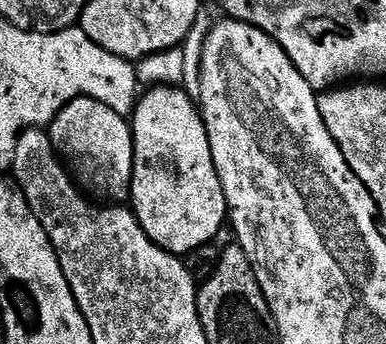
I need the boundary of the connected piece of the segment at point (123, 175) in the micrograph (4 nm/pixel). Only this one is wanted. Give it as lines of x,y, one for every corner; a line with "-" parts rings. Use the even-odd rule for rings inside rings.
75,99
56,114
56,120
50,124
50,134
57,155
66,164
75,182
89,196
97,195
92,197
112,205
129,202
132,194
134,149
132,129
125,116
114,113
114,109
97,99

